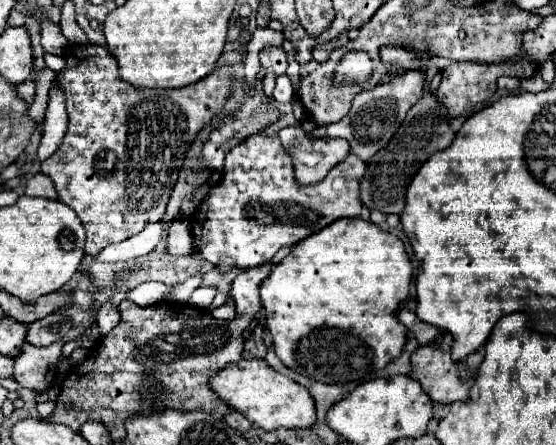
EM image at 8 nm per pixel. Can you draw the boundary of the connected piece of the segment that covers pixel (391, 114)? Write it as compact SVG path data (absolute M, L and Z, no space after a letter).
M410 70L404 76L398 76L398 78L392 78L390 82L380 84L378 88L360 92L354 98L352 108L346 114L346 118L342 118L336 124L330 124L330 126L314 128L310 132L310 136L326 138L326 136L342 136L342 132L352 132L352 152L362 160L370 160L394 136L394 130L398 130L398 126L400 126L402 118L406 118L406 112L410 110L410 106L422 96L422 88L424 88L424 72Z

